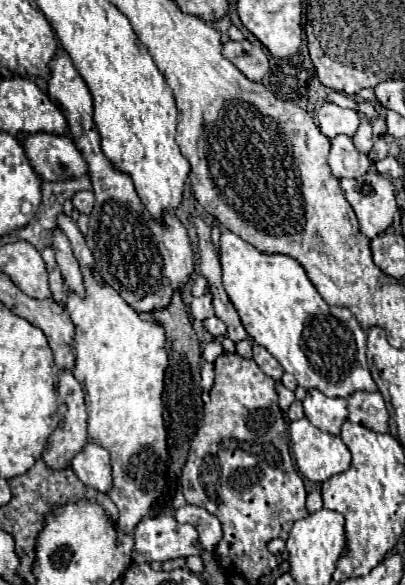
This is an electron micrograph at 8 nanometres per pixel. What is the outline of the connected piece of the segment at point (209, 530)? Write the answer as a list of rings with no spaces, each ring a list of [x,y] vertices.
[[[184,505],[184,507],[176,509],[174,517],[176,517],[178,523],[190,523],[190,525],[194,525],[194,529],[200,535],[200,543],[202,543],[202,547],[206,551],[214,551],[216,543],[222,539],[220,521],[214,515],[210,515],[208,511],[204,511],[202,507]]]

